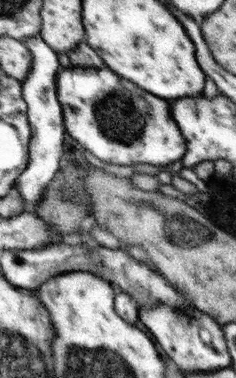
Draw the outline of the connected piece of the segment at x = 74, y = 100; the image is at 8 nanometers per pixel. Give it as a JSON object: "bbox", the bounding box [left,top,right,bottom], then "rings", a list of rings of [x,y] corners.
{"bbox":[56,67,187,166],"rings":[[[63,67],[56,77],[65,131],[107,164],[168,166],[185,157],[187,143],[171,117],[170,103],[104,67]]]}

